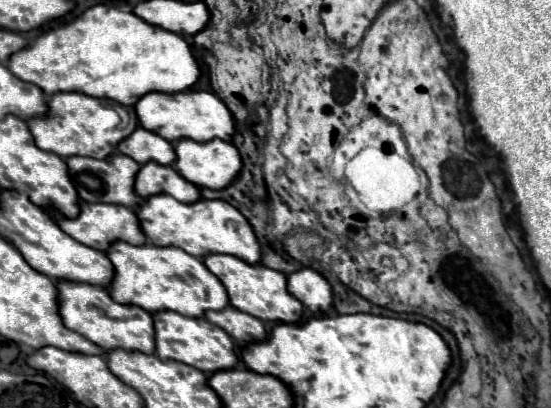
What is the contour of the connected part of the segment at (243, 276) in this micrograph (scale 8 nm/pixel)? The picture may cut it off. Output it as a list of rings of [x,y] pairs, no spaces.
[[[209,254],[203,258],[203,264],[223,282],[223,286],[227,288],[231,306],[235,306],[241,312],[247,312],[259,320],[271,320],[271,322],[297,322],[303,314],[303,304],[297,302],[297,298],[293,298],[287,292],[287,278],[283,272],[265,268],[265,266],[251,266],[247,262],[243,262],[241,258],[235,258],[231,254]]]

